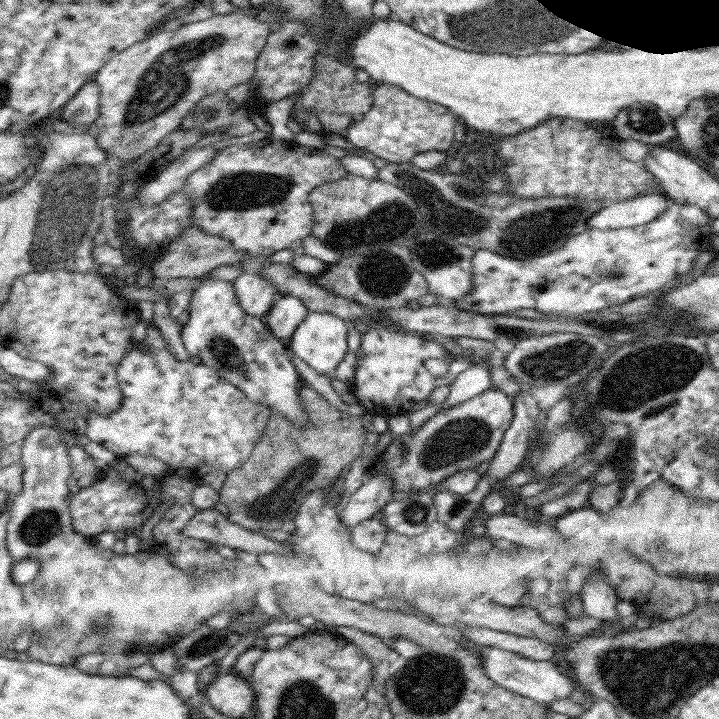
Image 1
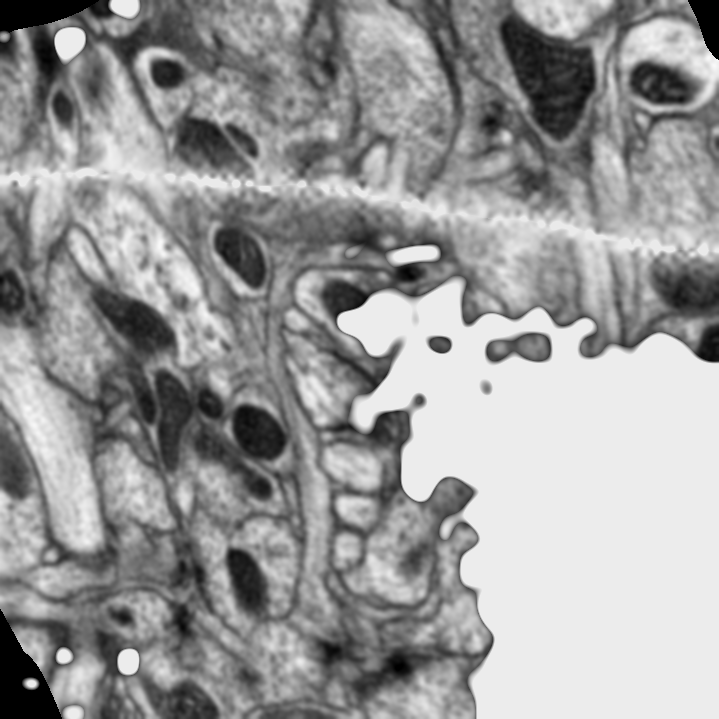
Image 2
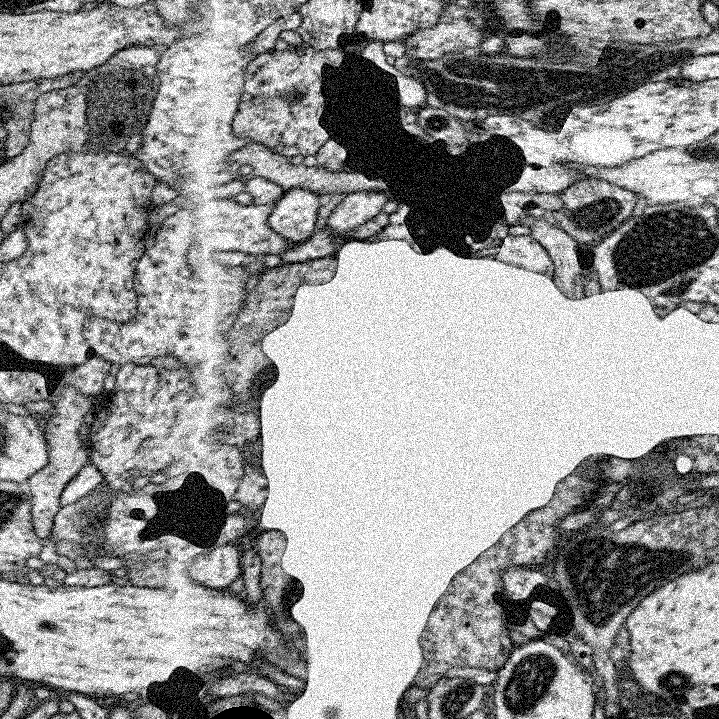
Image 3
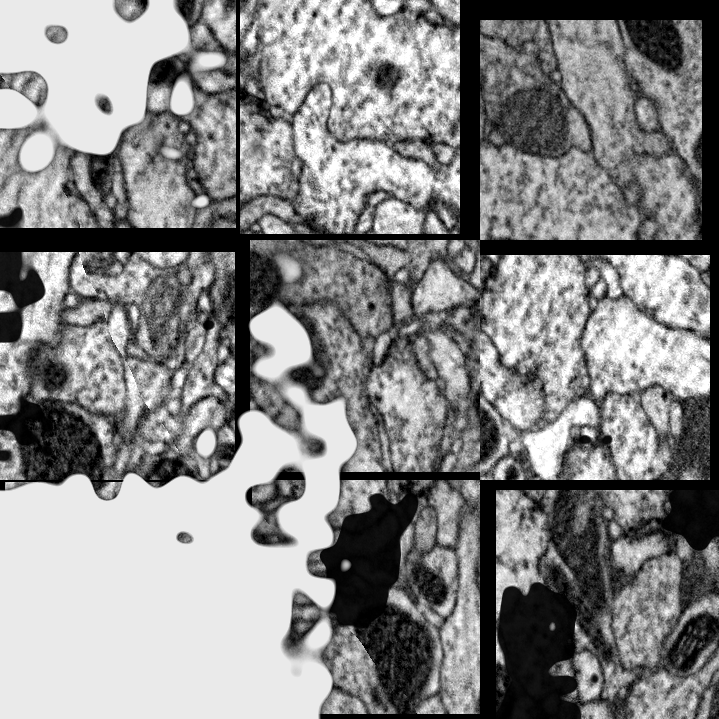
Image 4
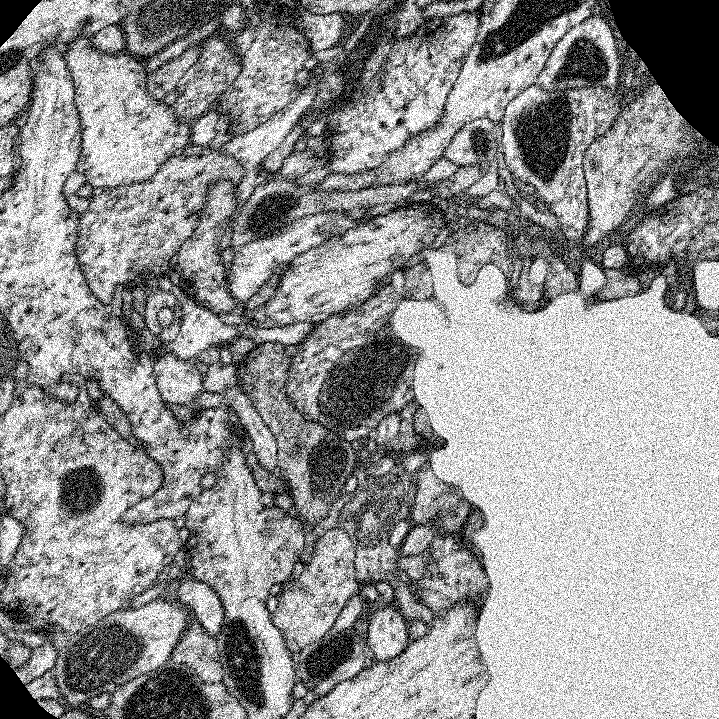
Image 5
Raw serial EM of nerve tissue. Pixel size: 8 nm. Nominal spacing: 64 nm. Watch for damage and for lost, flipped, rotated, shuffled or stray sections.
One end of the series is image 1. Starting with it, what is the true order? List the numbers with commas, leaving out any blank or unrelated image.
1, 2, 3, 4, 5

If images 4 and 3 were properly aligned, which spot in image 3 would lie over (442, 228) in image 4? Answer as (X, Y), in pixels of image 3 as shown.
(233, 184)

